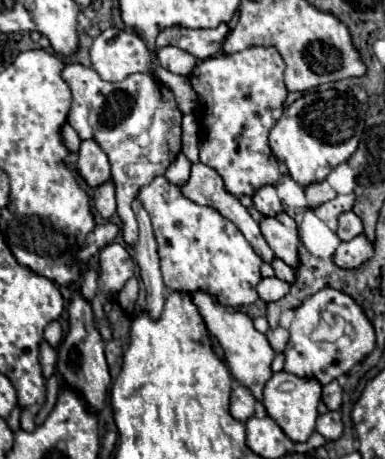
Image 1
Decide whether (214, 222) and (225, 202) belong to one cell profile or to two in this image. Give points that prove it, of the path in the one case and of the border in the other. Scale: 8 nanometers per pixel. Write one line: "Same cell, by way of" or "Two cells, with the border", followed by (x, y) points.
Two cells, with the border (180, 187), (184, 196), (194, 201), (194, 203), (213, 207), (226, 219), (230, 219), (240, 229), (241, 234), (244, 234), (252, 249), (263, 261)

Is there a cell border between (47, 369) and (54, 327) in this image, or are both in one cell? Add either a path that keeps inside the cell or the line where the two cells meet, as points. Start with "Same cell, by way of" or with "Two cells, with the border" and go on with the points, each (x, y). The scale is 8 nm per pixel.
Two cells, with the border (44, 340), (48, 341), (48, 343), (52, 347), (57, 348)

